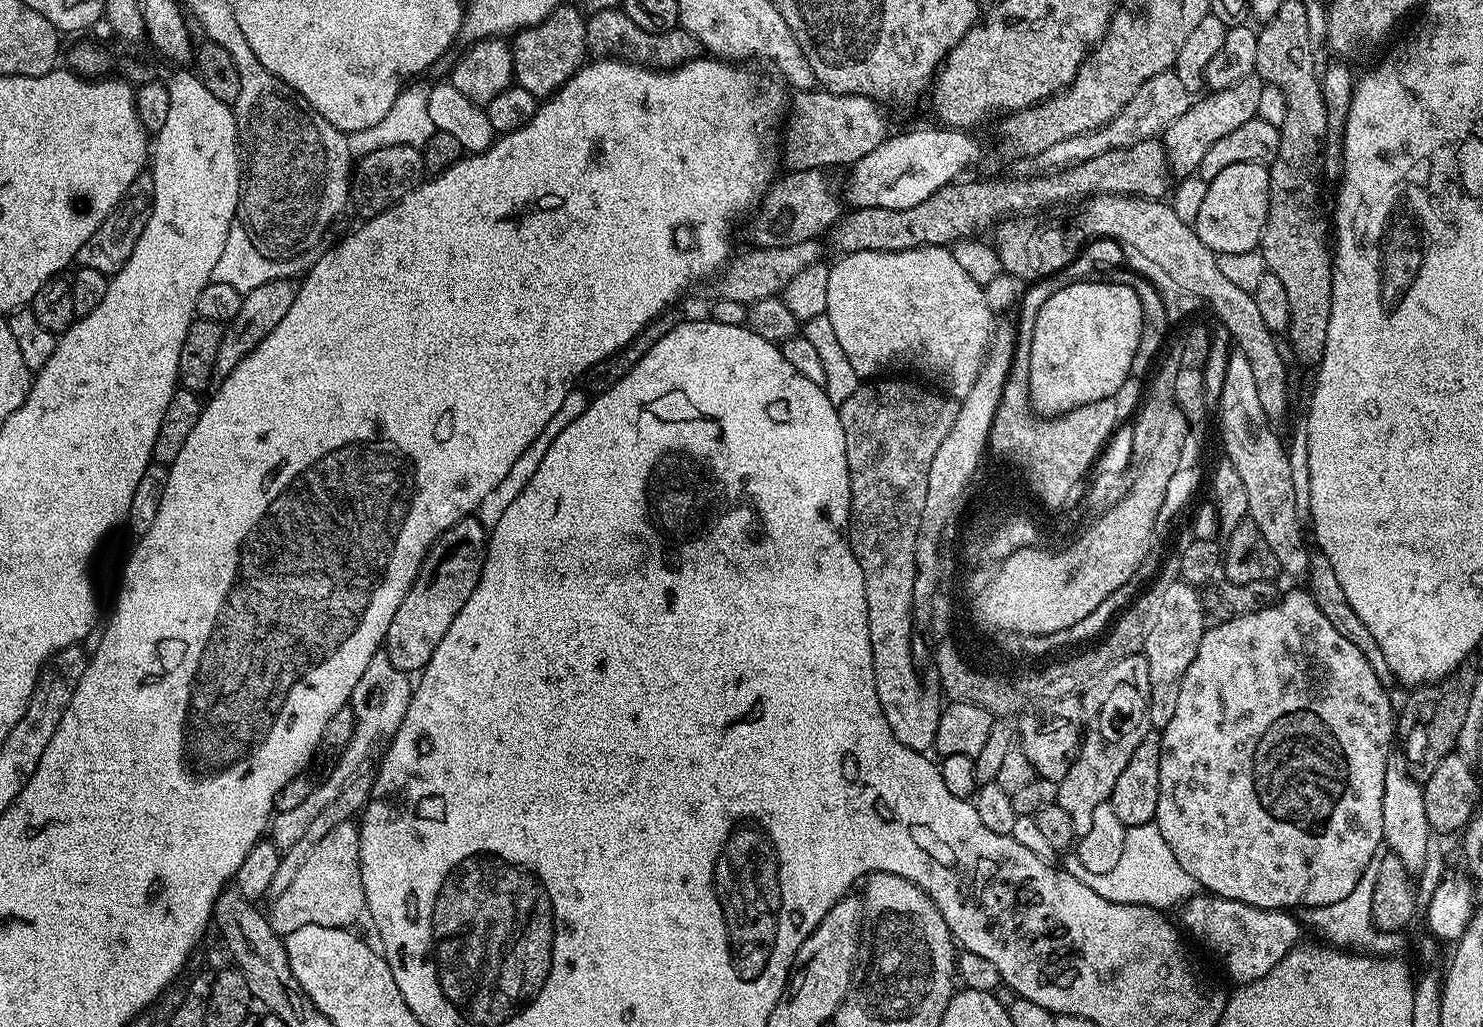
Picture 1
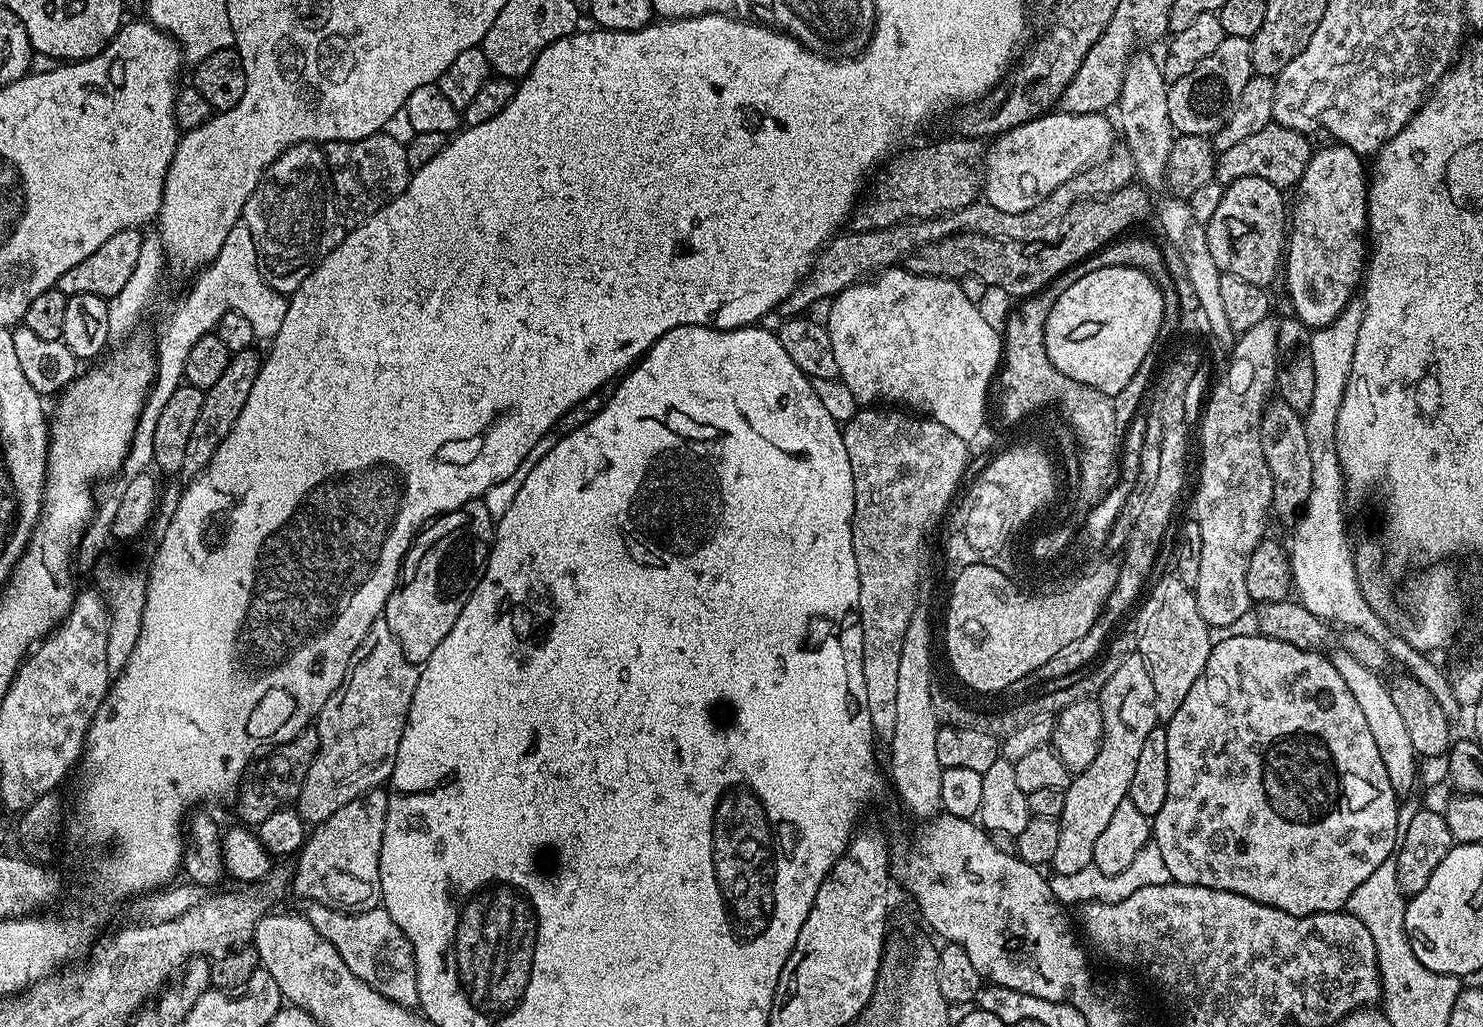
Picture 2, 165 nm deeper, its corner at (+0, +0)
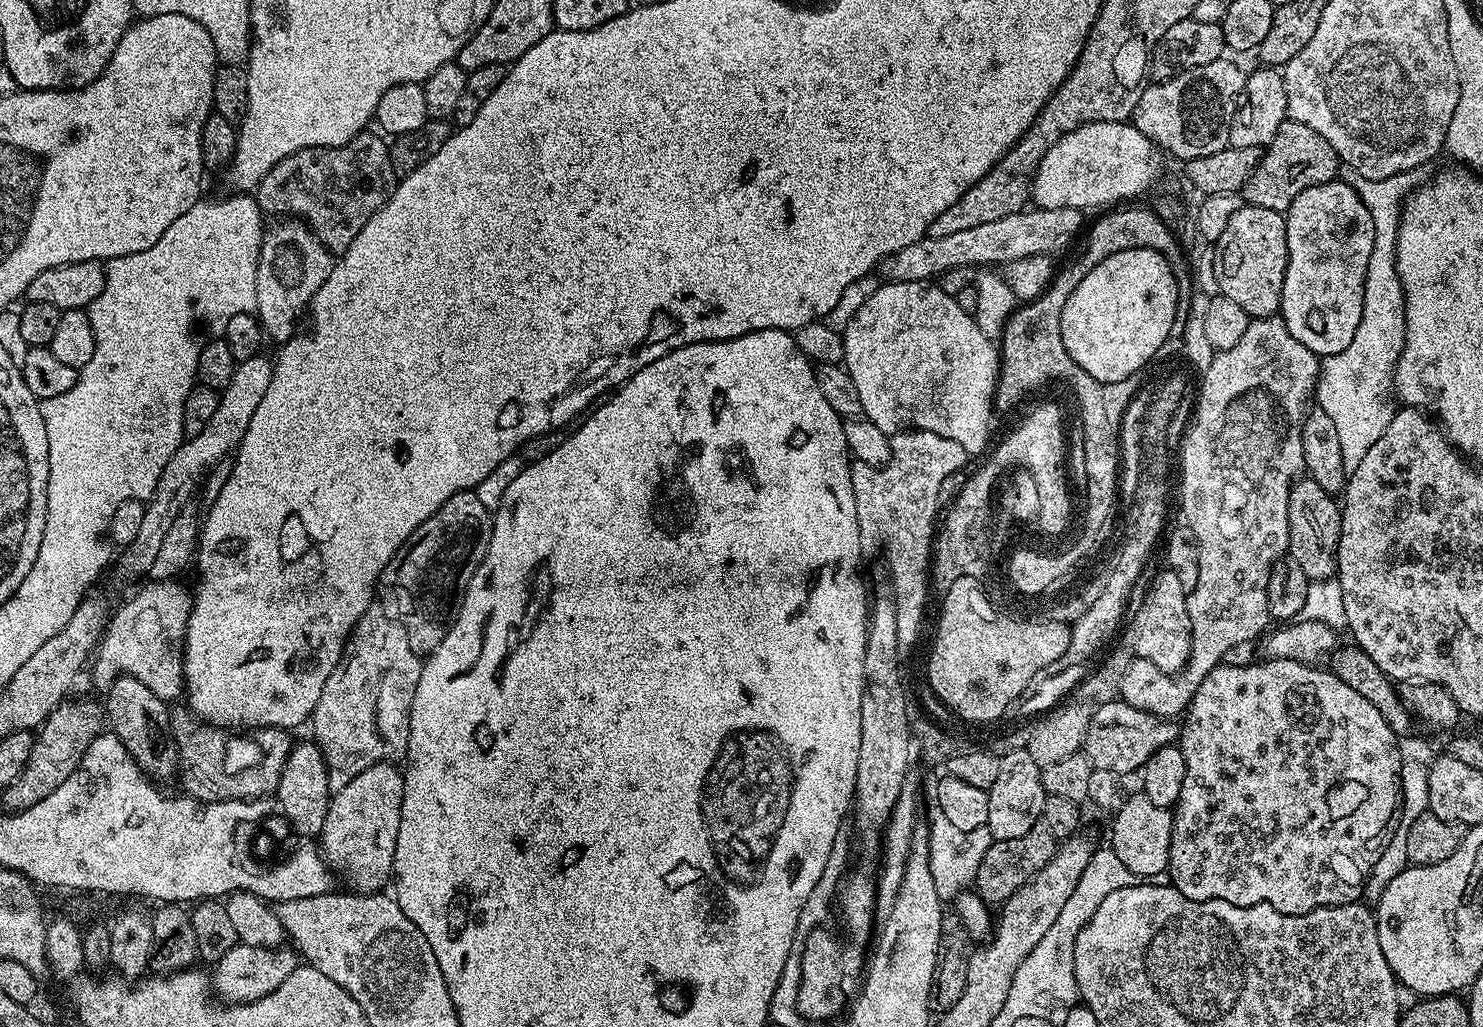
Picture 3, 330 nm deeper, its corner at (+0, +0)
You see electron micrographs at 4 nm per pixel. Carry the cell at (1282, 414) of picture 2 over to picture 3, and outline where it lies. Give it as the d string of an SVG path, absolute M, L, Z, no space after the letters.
M1302 476L1292 484L1287 518L1289 559L1301 566L1308 580L1328 580L1336 575L1338 538L1341 537L1341 514L1339 503L1328 494L1318 482L1309 476Z

